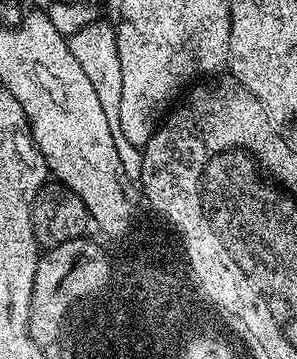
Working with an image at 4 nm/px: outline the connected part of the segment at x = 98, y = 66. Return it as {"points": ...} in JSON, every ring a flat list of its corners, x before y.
{"points":[[97,20,86,24,78,32,67,35,70,52,74,52,74,60,82,64,82,72,94,84,94,93,102,104,102,112,106,112,106,124,110,124,110,136,113,137,114,146,118,150,119,159,125,169,126,176,131,180,139,179,142,172,142,160,144,159,141,147,130,144,126,136,122,136,122,124,120,123,120,109,122,108,122,64,118,60,118,40,116,39,115,25,110,21]]}

